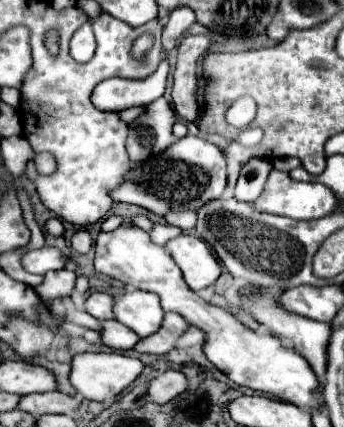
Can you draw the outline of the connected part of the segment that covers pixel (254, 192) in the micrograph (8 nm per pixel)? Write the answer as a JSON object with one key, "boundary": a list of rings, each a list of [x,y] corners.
{"boundary":[[[261,156],[257,160],[243,164],[237,186],[235,186],[235,198],[241,202],[253,202],[261,194],[271,168],[273,168],[271,160]]]}

